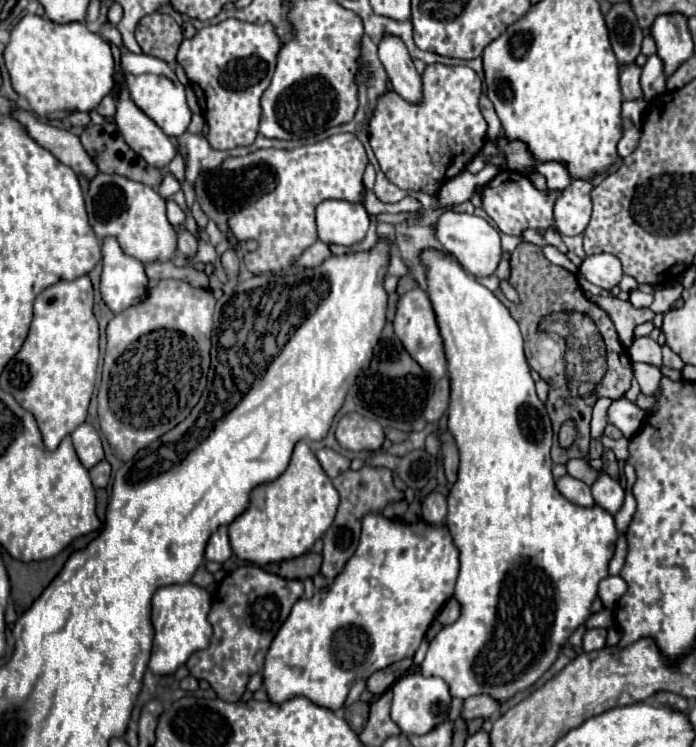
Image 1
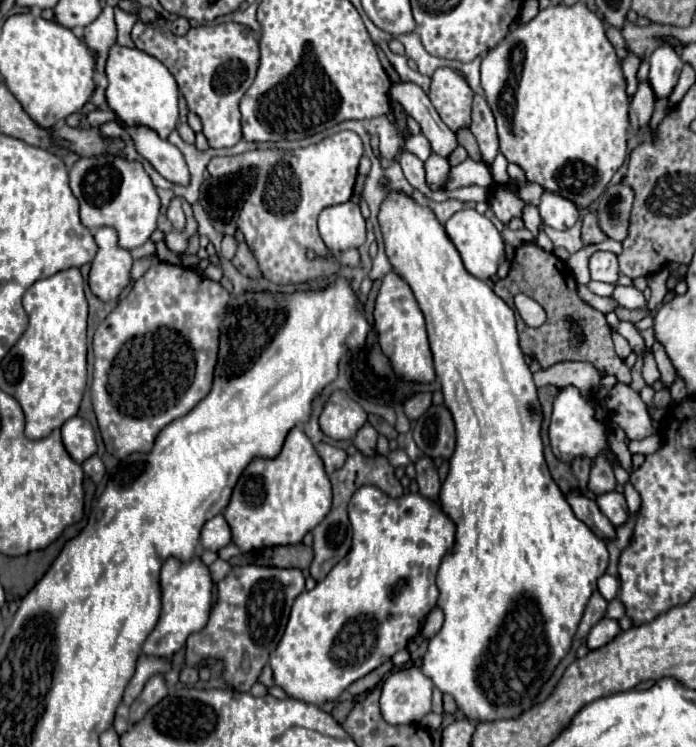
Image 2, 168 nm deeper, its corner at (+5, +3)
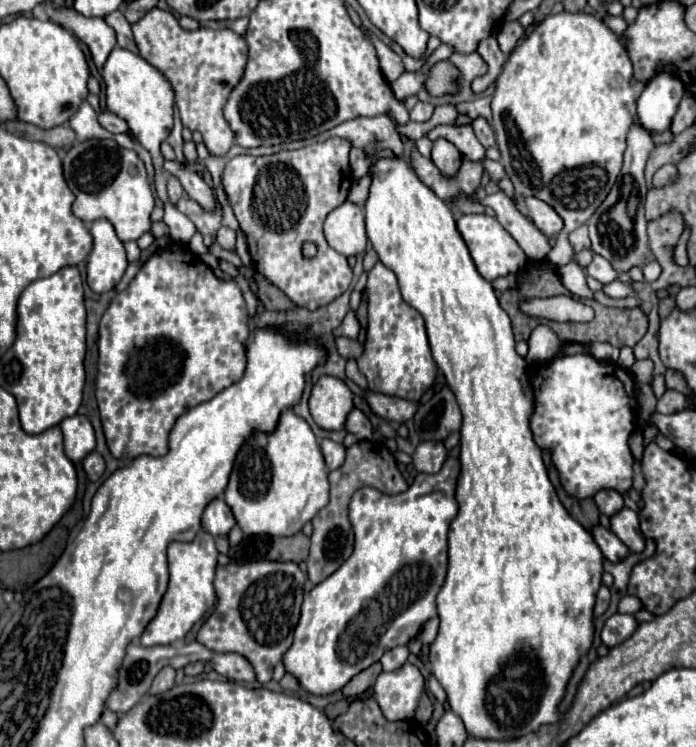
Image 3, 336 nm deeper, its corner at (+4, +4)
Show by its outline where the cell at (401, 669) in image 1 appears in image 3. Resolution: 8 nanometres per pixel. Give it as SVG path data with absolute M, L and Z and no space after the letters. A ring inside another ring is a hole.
M374 663L374 665L370 665L370 667L366 667L364 671L360 671L358 675L354 675L354 677L342 687L342 695L344 695L344 697L358 697L358 695L366 693L366 691L372 687L372 683L374 683L374 679L376 679L376 675L378 675L380 671L382 671L380 663Z

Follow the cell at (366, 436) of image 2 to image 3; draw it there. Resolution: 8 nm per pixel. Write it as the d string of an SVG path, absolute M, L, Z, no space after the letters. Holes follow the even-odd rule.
M356 407L348 413L344 429L346 429L348 433L354 433L360 441L362 441L362 439L372 439L372 425L370 425L368 417L366 417L360 409L356 409Z

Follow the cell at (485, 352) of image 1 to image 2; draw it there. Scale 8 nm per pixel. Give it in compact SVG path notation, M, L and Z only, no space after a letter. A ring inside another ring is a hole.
M391 194L381 204L379 224L381 224L383 236L385 236L385 252L389 256L391 264L395 266L395 270L401 274L401 276L397 276L395 272L389 272L383 278L383 284L381 284L377 302L375 302L375 328L379 334L379 344L381 344L383 352L391 358L395 372L405 380L433 382L435 372L437 372L437 378L439 378L441 390L443 390L443 398L445 398L445 406L449 408L449 412L455 420L455 428L457 428L457 448L453 452L449 474L447 474L447 478L441 486L441 494L439 494L441 510L457 526L453 552L449 556L445 556L445 560L439 568L439 574L437 574L437 588L441 592L437 604L445 614L445 622L443 622L443 628L429 640L429 648L423 656L423 674L429 676L433 680L433 684L443 694L451 694L455 698L457 706L467 714L469 720L479 722L479 720L501 720L507 716L519 716L519 712L525 712L527 708L531 708L531 698L547 682L547 678L551 676L551 672L559 664L559 660L569 652L571 640L577 632L583 610L585 610L585 606L595 590L595 582L607 570L609 552L607 552L605 540L599 538L585 522L581 522L573 514L563 492L559 490L559 486L551 478L545 456L543 456L543 442L541 442L543 410L541 410L541 402L537 398L537 386L533 382L531 370L529 370L525 356L519 348L519 336L517 336L517 328L515 328L513 310L491 290L491 286L487 286L479 278L473 278L465 270L457 248L453 246L453 242L445 234L443 226L437 222L437 218L433 216L433 212L429 208L415 204L411 198L407 198L403 194Z

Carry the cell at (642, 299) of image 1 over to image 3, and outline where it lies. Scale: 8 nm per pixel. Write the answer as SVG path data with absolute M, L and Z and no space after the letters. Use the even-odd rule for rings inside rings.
M612 281L612 283L608 283L608 285L604 285L604 289L602 289L608 297L614 297L614 299L620 299L620 297L628 297L628 295L632 295L634 291L632 291L632 287L628 285L628 283L620 283L620 281Z

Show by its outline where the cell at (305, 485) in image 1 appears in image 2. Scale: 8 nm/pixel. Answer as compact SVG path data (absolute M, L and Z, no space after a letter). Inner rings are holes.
M295 426L277 458L257 458L243 470L223 516L231 526L235 546L241 552L251 552L255 548L299 544L329 510L331 484L323 470L323 462L303 428Z

